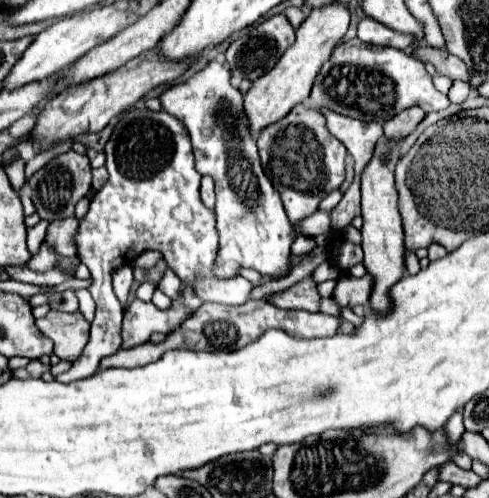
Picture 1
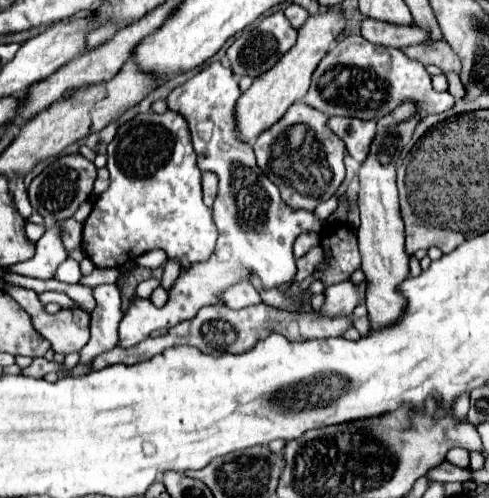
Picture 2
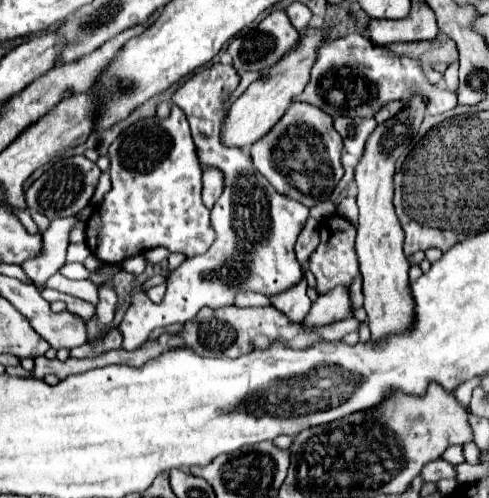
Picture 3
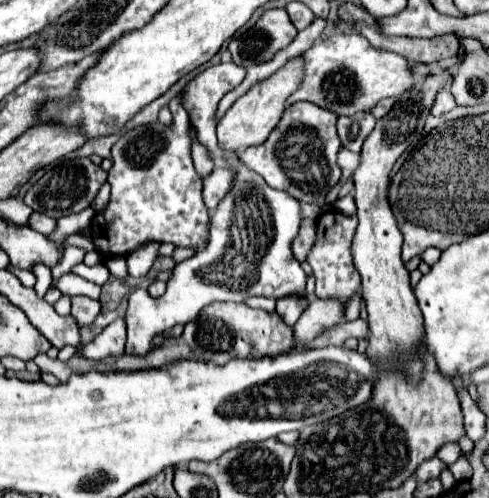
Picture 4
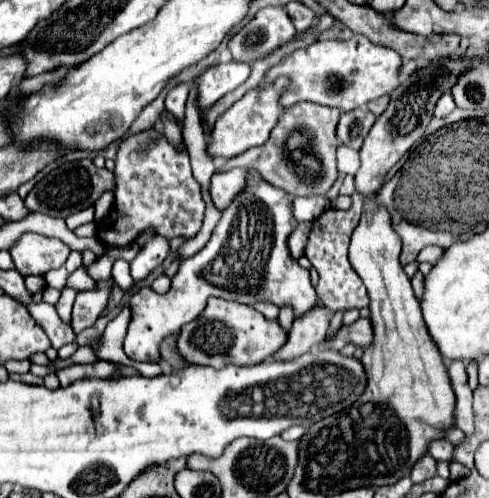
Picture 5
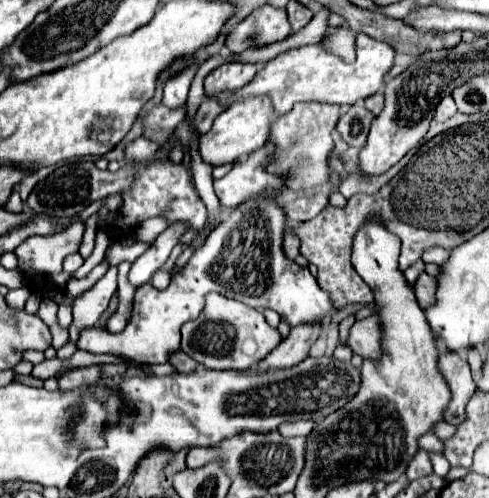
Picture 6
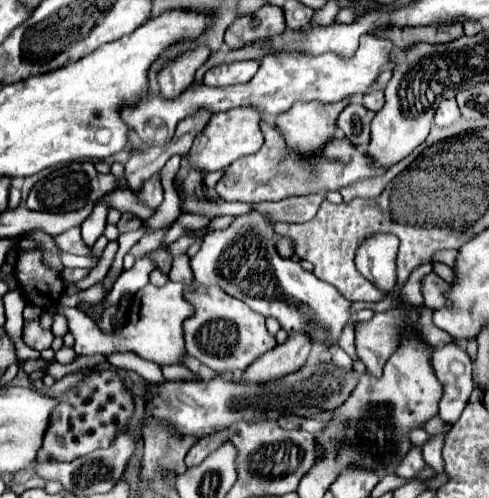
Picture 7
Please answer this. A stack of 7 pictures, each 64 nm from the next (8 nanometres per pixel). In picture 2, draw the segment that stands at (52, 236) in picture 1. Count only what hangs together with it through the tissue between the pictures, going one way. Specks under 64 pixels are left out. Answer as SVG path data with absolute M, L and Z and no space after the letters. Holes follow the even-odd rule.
M68 218L62 222L62 230L64 230L66 250L72 250L82 244L82 224L80 222L76 222L74 218Z

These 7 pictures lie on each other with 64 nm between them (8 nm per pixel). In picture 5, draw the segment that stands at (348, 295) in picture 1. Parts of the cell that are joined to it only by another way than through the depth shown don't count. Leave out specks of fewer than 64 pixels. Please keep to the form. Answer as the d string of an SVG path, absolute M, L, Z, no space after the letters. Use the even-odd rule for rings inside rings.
M324 306L308 312L308 316L300 318L300 320L294 320L294 326L288 334L288 342L272 358L276 362L290 362L290 360L306 354L310 350L310 346L314 346L316 342L322 342L326 338L328 322L330 322L330 312Z

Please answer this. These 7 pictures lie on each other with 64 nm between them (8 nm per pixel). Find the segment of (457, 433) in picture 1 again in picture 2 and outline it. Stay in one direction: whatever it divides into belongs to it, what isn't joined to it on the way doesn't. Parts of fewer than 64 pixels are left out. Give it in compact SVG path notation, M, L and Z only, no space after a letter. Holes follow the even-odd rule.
M462 394L462 396L458 396L456 398L456 402L454 402L454 418L464 418L466 416L466 412L468 412L468 406L470 404L470 394Z

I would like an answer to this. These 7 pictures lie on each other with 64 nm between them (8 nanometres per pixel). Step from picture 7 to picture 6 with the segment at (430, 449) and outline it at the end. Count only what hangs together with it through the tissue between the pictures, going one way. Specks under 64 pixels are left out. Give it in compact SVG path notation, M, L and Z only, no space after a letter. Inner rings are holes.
M428 452L428 456L430 456L432 468L434 468L434 474L438 474L440 478L444 478L444 476L448 474L448 470L450 470L448 460L446 460L446 458L444 458L440 452Z

